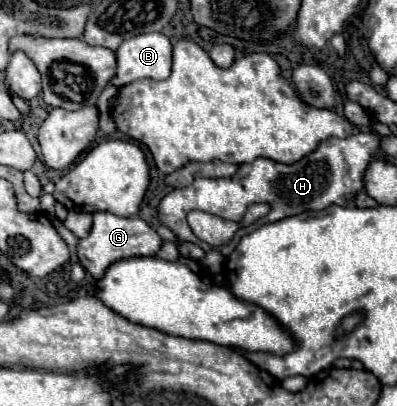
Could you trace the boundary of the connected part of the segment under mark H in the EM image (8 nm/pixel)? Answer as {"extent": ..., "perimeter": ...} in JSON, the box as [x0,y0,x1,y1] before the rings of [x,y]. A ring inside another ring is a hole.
{"extent":[155,133,379,261],"perimeter":[[[357,133],[349,137],[329,137],[317,145],[315,151],[305,155],[301,161],[295,161],[291,165],[273,161],[273,159],[255,159],[253,163],[239,165],[239,171],[229,179],[197,179],[189,187],[173,189],[159,201],[159,221],[169,227],[177,241],[163,241],[161,249],[155,257],[165,261],[177,261],[179,257],[179,245],[181,243],[195,243],[203,251],[211,251],[211,247],[197,239],[193,231],[187,225],[187,213],[189,211],[205,211],[211,215],[217,215],[221,219],[233,219],[241,221],[247,207],[253,203],[267,203],[271,205],[271,211],[261,219],[257,225],[275,223],[285,217],[311,213],[327,209],[329,205],[351,205],[355,195],[363,189],[363,173],[367,165],[371,163],[373,155],[379,151],[379,135],[375,133]]]}

